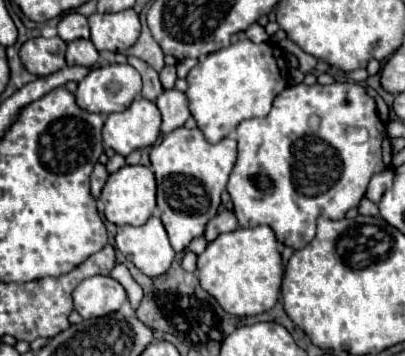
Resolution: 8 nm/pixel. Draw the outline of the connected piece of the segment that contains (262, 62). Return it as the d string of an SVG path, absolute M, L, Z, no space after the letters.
M238 39L236 43L200 59L186 77L188 107L208 143L228 137L240 121L268 115L274 97L288 87L288 67L284 53L274 43L252 43Z

